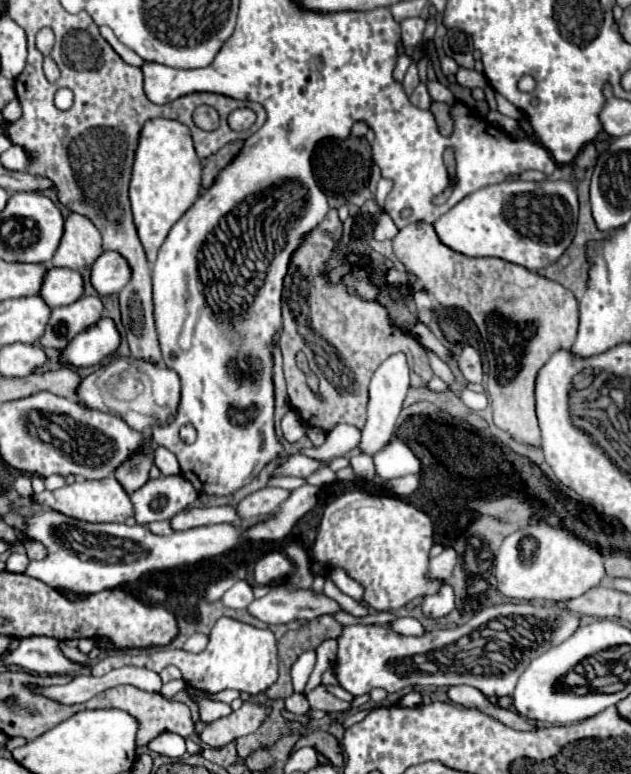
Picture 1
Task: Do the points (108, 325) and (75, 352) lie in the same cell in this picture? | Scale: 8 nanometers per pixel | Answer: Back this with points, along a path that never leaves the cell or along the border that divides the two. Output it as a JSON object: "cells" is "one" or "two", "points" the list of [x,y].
{"cells":"one","points":[[85,355]]}

